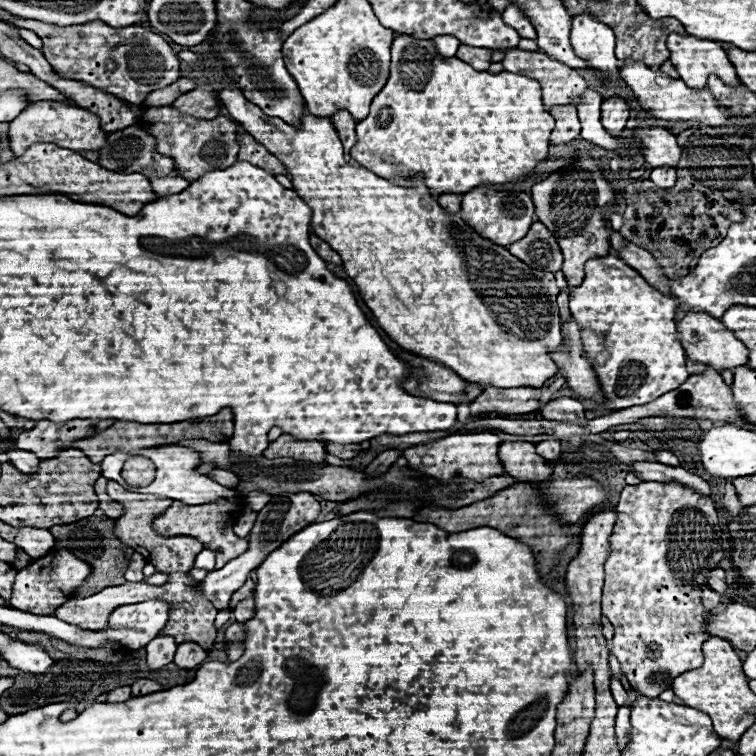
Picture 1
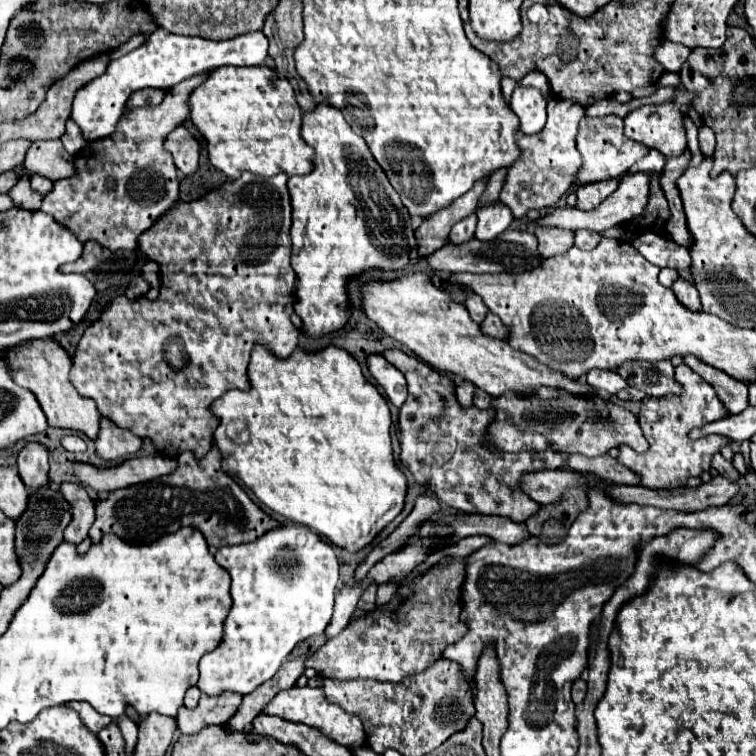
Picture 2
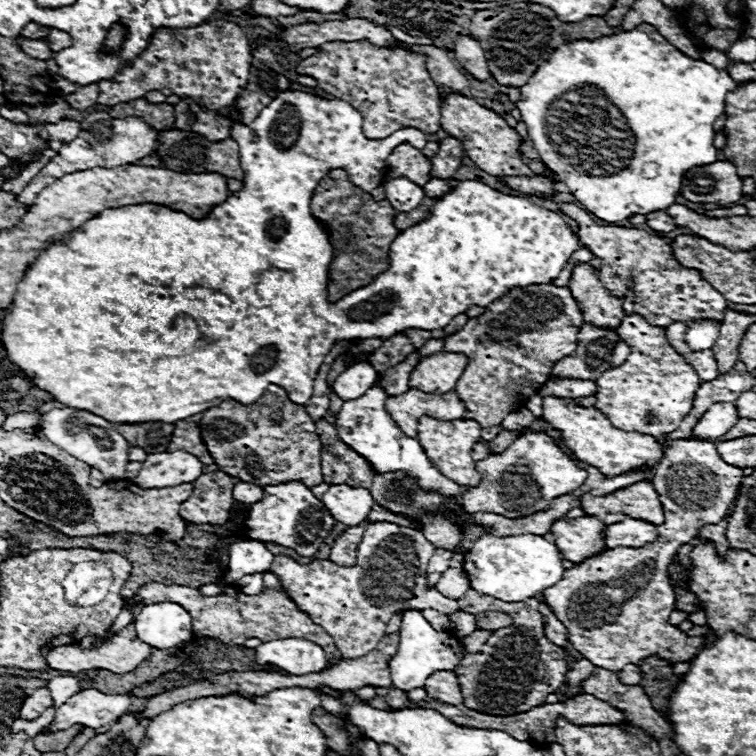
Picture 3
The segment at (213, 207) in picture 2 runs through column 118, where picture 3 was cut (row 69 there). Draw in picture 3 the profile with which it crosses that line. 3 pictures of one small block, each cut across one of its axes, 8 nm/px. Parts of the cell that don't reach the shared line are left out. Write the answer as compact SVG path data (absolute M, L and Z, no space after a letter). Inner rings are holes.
M366 40L358 42L338 42L338 44L322 44L314 56L306 58L298 68L298 74L306 74L316 78L318 88L324 92L354 104L356 110L360 110L362 118L366 122L372 122L363 127L363 133L370 139L384 139L392 132L400 128L418 128L424 134L434 134L440 130L440 106L438 106L438 86L430 78L426 70L426 54L414 54L404 48L386 48L386 46L374 46Z

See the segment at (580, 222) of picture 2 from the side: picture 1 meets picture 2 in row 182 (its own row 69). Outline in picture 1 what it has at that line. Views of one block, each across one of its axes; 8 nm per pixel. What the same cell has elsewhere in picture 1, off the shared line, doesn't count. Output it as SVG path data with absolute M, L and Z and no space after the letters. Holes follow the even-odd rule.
M620 62L620 78L632 88L636 102L642 110L646 110L652 118L658 120L674 120L674 122L700 122L704 126L728 126L734 124L736 118L730 118L720 110L712 98L712 92L708 88L694 90L688 88L682 80L674 80L666 76L664 72L654 72L646 68L642 62Z

